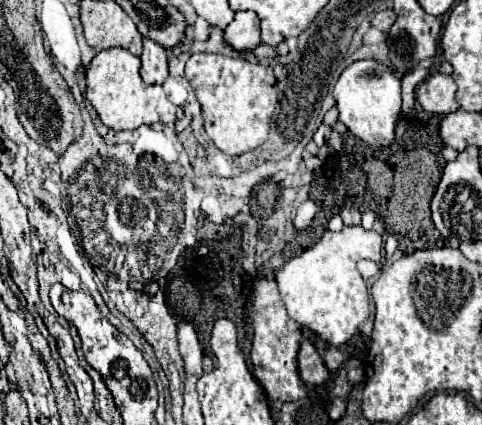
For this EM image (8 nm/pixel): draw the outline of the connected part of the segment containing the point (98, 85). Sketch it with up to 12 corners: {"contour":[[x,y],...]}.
{"contour":[[101,50],[87,68],[85,98],[113,130],[177,120],[139,58]]}

